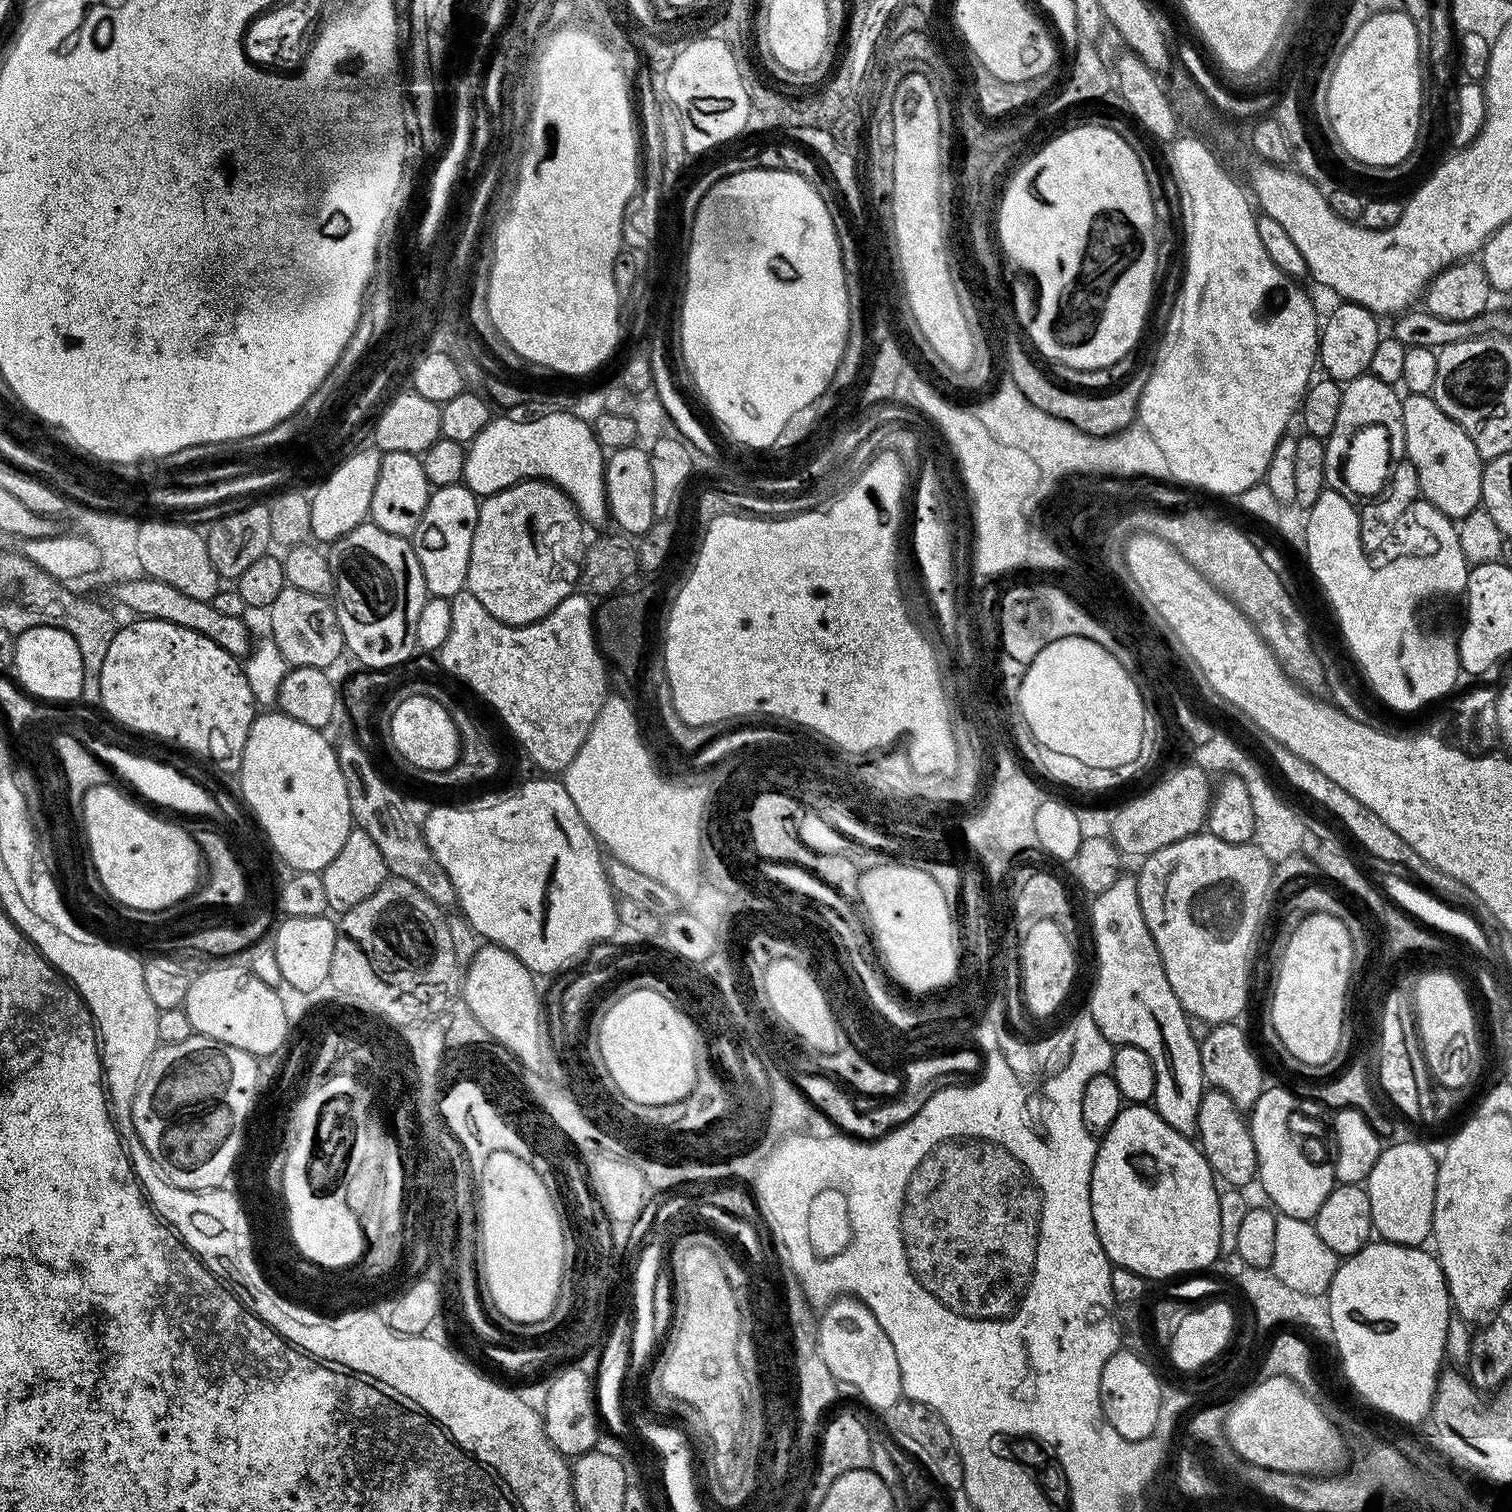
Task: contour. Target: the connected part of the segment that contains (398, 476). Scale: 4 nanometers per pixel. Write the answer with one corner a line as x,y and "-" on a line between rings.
383,453
380,457
378,482
374,482
374,498
370,502
371,523
386,530
386,534
412,537
418,530
418,522
422,522
422,514
426,514
426,506
433,491
417,453

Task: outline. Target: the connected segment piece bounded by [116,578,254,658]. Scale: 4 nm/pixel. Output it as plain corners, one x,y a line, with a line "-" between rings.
139,578
140,580
121,581
116,588
116,598
124,608
129,608
135,617
150,620
170,622
174,626
182,626
186,630
194,630
194,634
202,634
214,642
214,646
222,646
232,656
237,658
247,657
252,651
254,636
248,633
248,628
241,617
234,614
221,614
214,610
214,606
206,600
190,598
190,594
182,594
175,586
167,582
158,582
151,578

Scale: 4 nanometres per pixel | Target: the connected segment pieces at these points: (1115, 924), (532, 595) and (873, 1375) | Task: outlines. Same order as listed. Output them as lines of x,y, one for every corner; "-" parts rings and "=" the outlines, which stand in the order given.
1121,874
1106,891
1095,893
1093,900
1096,900
1092,904
1092,936
1096,939
1096,985
1092,988
1092,997
1086,1004
1086,1010
1094,1018
1098,1030
1102,1030
1102,1034
1114,1046
1129,1044
1138,1046
1138,1050
1146,1050
1150,1062
1154,1062
1156,1085
1151,1103
1156,1112
1170,1127
1178,1130
1178,1134
1195,1137
1198,1132
1198,1110
1206,1091
1200,1045
1190,1034
1189,1015
1178,1002
1170,986
1170,978
1166,978
1158,946
1146,926
1146,918
1138,902
1136,881
1131,875
1128,877
1128,874
=
523,480
479,501
466,591
503,624
533,624
577,591
586,525
574,502
548,480
=
843,1296
833,1299
821,1312
820,1322
816,1324
817,1352
830,1370
834,1380
853,1383
859,1390
861,1401
865,1401
874,1408
886,1410
902,1399
904,1387
902,1374
898,1370
898,1354
894,1354
894,1345
890,1338
886,1338
886,1330
878,1326
878,1320
865,1304
856,1297

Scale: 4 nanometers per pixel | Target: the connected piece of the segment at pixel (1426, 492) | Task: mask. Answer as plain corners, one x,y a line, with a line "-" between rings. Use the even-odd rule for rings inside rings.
1405,395
1401,399
1402,426
1404,427
1404,451
1406,458
1418,470
1418,482
1420,483
1420,495
1442,514
1446,514
1454,522
1465,520
1471,513
1481,507
1482,500
1482,476
1485,461
1481,460
1474,442
1462,430
1462,426
1456,420
1451,420
1443,410
1433,402
1431,395
1413,396

